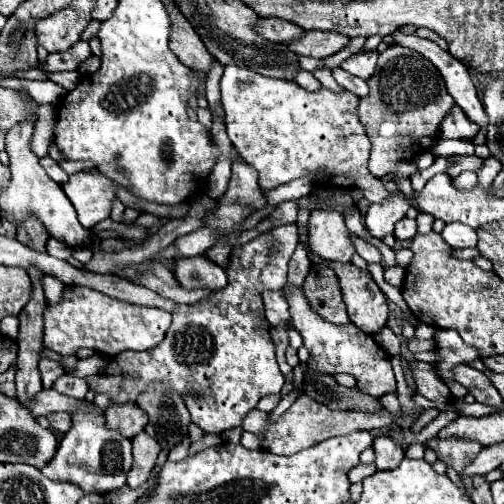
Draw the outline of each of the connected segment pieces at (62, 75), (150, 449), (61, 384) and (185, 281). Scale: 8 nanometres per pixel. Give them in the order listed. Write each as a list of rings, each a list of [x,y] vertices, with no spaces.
[[[51,72],[51,74],[47,74],[47,78],[53,82],[64,82],[64,88],[70,91],[79,84],[81,74],[79,72],[57,72],[57,74]]]
[[[145,432],[135,436],[131,442],[133,442],[133,468],[127,476],[127,484],[131,488],[139,488],[139,486],[147,484],[147,480],[151,476],[151,470],[155,468],[155,460],[157,460],[161,448]]]
[[[63,374],[63,376],[59,376],[55,380],[55,390],[65,394],[65,396],[73,396],[73,398],[83,400],[87,390],[89,390],[89,386],[87,386],[87,382],[83,378],[77,378],[73,374]]]
[[[205,256],[177,260],[175,276],[179,276],[179,284],[183,284],[183,288],[203,286],[203,288],[211,288],[217,292],[227,286],[225,270],[221,266],[217,266],[215,262],[207,260]]]

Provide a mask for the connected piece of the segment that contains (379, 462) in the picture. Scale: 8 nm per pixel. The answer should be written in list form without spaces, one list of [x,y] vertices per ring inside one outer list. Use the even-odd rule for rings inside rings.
[[[387,436],[375,438],[373,450],[375,450],[375,466],[377,466],[377,470],[393,470],[403,460],[403,448],[395,440],[391,440]]]

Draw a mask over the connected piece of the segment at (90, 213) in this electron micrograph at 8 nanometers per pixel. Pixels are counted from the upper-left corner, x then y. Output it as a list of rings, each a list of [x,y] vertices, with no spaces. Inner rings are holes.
[[[77,172],[71,174],[67,184],[61,184],[63,192],[77,210],[79,222],[85,228],[93,228],[111,214],[111,200],[115,198],[113,182],[101,174]]]

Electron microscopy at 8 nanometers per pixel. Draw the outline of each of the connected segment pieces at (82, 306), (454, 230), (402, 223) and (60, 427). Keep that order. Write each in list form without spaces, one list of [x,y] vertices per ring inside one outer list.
[[[65,286],[63,298],[55,306],[45,308],[45,336],[43,346],[65,356],[75,354],[79,348],[91,348],[105,356],[117,356],[125,350],[151,350],[171,326],[171,314],[145,308],[129,302],[119,302],[103,292],[85,286]]]
[[[463,222],[445,224],[441,236],[453,248],[471,248],[471,246],[477,246],[477,230],[467,226],[467,224],[463,224]]]
[[[403,218],[399,220],[399,224],[395,224],[395,238],[399,240],[411,240],[417,234],[417,222],[411,218]]]
[[[55,412],[51,416],[47,416],[51,422],[51,428],[57,432],[67,432],[71,428],[71,414],[69,412]]]

